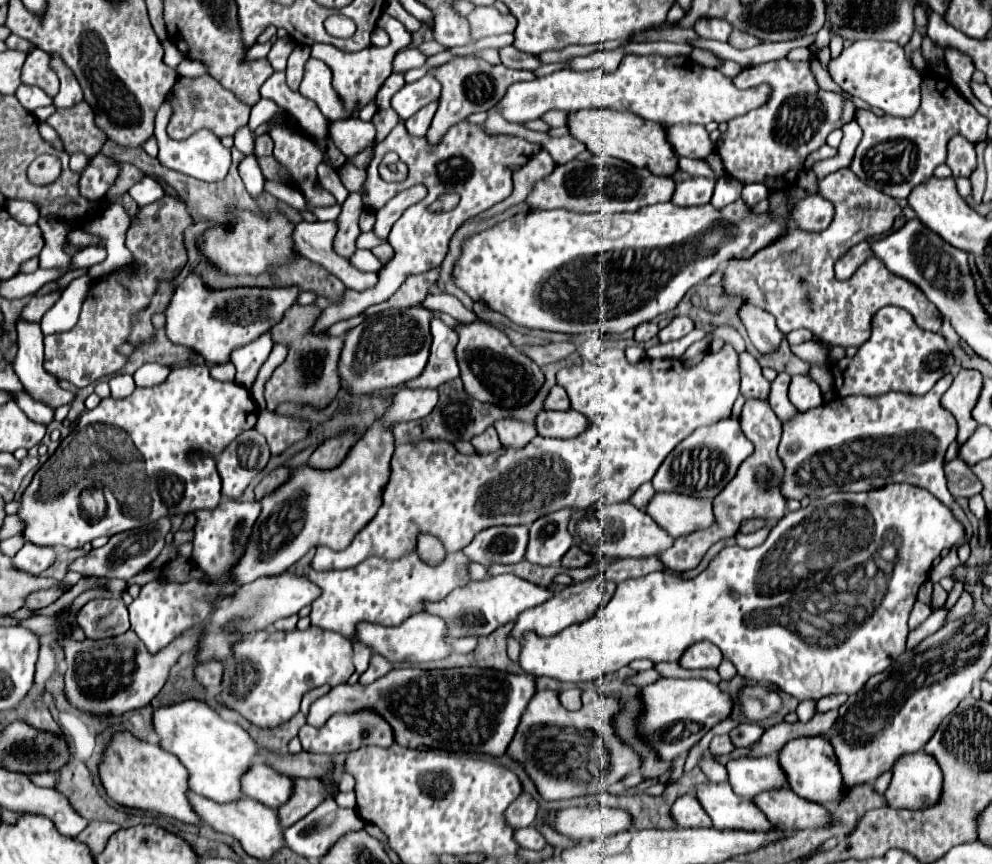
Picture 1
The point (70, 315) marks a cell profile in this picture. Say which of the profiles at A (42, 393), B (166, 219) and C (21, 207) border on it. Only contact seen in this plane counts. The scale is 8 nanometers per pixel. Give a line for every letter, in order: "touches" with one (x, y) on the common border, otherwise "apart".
A: touches (40, 329)
B: touches (79, 314)
C: apart

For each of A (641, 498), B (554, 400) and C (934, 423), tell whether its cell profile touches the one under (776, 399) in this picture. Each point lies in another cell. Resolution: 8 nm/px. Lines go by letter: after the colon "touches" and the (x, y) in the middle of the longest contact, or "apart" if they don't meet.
A: apart
B: apart
C: touches (792, 418)

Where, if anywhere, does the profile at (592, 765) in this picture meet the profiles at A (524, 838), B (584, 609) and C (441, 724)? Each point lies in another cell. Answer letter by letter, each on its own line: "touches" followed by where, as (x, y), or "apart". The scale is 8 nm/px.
A: apart
B: apart
C: touches (520, 722)

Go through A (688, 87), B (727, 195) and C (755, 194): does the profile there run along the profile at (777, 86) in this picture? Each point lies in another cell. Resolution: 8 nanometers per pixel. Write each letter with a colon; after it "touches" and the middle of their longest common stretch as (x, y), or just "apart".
A: touches (750, 88)
B: touches (734, 179)
C: touches (758, 183)

